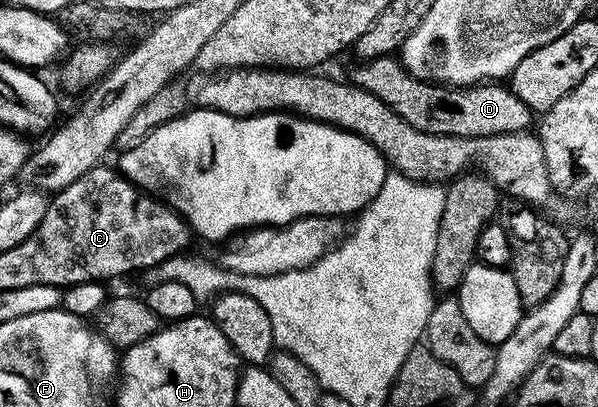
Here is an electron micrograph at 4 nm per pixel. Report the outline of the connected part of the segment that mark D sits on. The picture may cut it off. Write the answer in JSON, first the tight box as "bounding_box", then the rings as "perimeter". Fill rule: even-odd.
{"bounding_box":[351,56,534,137],"perimeter":[[[395,56],[376,57],[373,61],[360,61],[352,69],[351,84],[359,89],[370,91],[370,95],[378,95],[390,111],[394,111],[410,127],[418,127],[418,131],[437,133],[438,135],[454,135],[455,137],[489,137],[503,133],[523,133],[533,128],[534,114],[518,95],[514,95],[511,88],[504,83],[481,83],[467,87],[453,87],[447,83],[433,83],[428,79],[415,77],[404,68],[403,61]]]}

